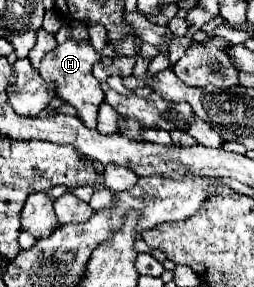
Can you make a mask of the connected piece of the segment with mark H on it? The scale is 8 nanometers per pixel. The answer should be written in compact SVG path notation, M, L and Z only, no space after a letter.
M67 38L63 44L57 44L57 48L51 50L39 66L39 74L45 80L57 82L59 98L63 98L67 104L77 108L77 112L81 114L81 120L87 128L97 126L97 110L99 110L99 104L105 100L105 92L101 90L99 80L91 74L91 68L95 62L99 62L99 54L93 50L89 40Z

